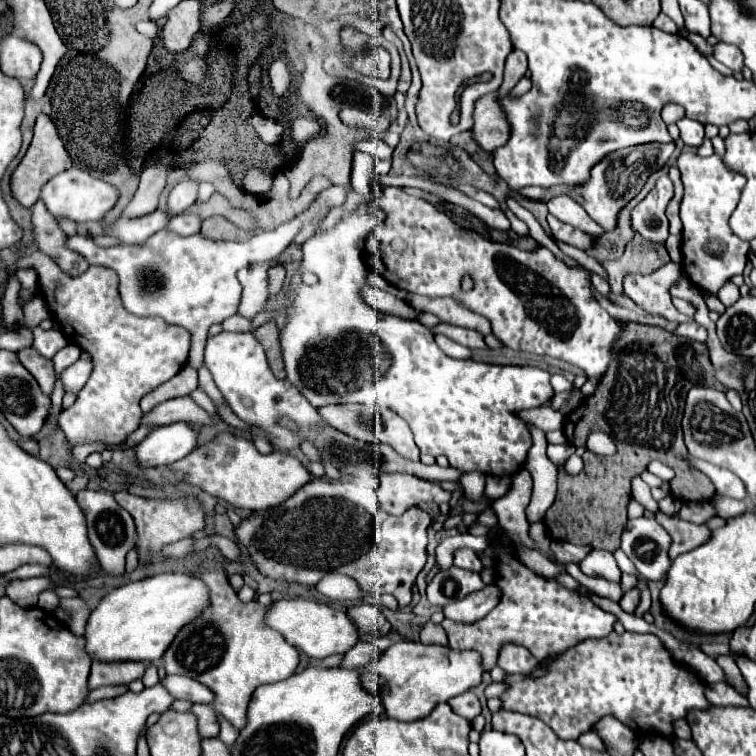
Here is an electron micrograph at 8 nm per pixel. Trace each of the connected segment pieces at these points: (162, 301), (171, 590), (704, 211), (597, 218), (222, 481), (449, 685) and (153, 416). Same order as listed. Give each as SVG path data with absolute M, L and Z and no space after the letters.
M314 202L296 220L286 222L270 232L256 232L246 242L220 242L204 238L200 234L178 236L174 232L160 230L152 234L152 238L148 238L142 246L140 244L112 246L106 248L106 260L88 260L88 262L116 270L116 274L120 276L120 298L130 314L144 318L156 316L168 324L186 328L192 334L188 364L192 368L198 368L204 360L208 328L212 324L226 320L228 316L234 316L238 310L238 300L242 292L242 286L236 280L238 268L246 268L262 260L274 260L296 238L302 224L308 222L316 214L316 210L318 204Z
M164 572L110 590L86 622L86 654L96 662L156 662L174 640L174 632L206 606L206 584L182 572Z
M684 152L678 156L676 166L684 184L684 198L680 204L680 218L684 224L682 268L698 288L716 294L726 280L730 280L734 274L742 274L748 262L748 242L730 232L728 226L728 218L738 204L744 180L736 172L730 172L716 154L710 158L700 158L698 154Z
M656 142L656 144L646 144L646 146L640 146L634 150L630 148L630 150L612 152L604 160L600 160L600 164L594 166L588 184L572 190L572 196L588 212L588 216L594 222L598 222L604 230L614 230L620 210L642 190L648 176L652 172L660 170L668 162L672 152L674 152L674 142L670 142L670 144Z
M230 432L216 436L212 442L194 450L170 468L184 472L184 480L188 480L188 484L202 488L216 498L224 498L236 508L246 508L252 512L280 506L312 480L310 472L292 454L272 452L264 456L254 448L252 440Z
M400 640L388 650L378 652L376 658L364 666L360 684L382 700L388 718L414 722L430 714L438 702L448 702L464 694L468 688L476 686L480 678L482 668L476 652L458 652L448 646L426 646L422 642Z
M182 396L182 398L172 398L172 400L166 400L166 402L154 406L150 412L146 412L142 416L140 426L160 428L160 426L174 424L174 422L208 424L210 416L190 396Z

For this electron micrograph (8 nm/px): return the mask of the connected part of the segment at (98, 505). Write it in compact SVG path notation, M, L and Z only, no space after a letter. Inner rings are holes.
M80 490L76 494L76 502L88 520L88 538L96 550L100 566L104 566L104 576L124 576L124 558L136 546L134 520L116 504L114 496L106 490Z

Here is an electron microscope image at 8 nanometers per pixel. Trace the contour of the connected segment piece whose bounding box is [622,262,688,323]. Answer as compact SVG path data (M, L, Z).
M670 262L650 276L626 274L622 284L624 292L646 312L660 314L676 323L684 322L688 317L680 314L670 300L670 286L678 280L678 270L678 264Z

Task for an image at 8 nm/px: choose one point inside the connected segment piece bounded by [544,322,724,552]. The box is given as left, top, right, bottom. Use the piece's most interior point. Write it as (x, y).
(640, 399)

